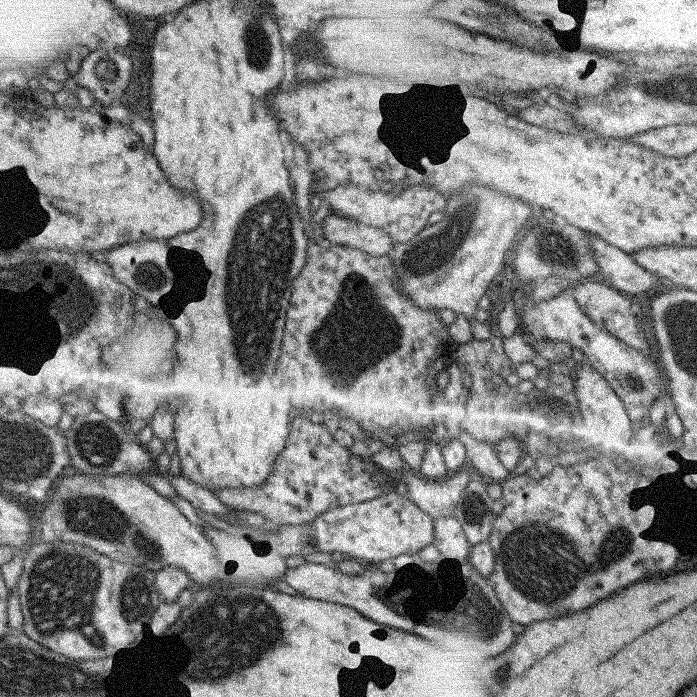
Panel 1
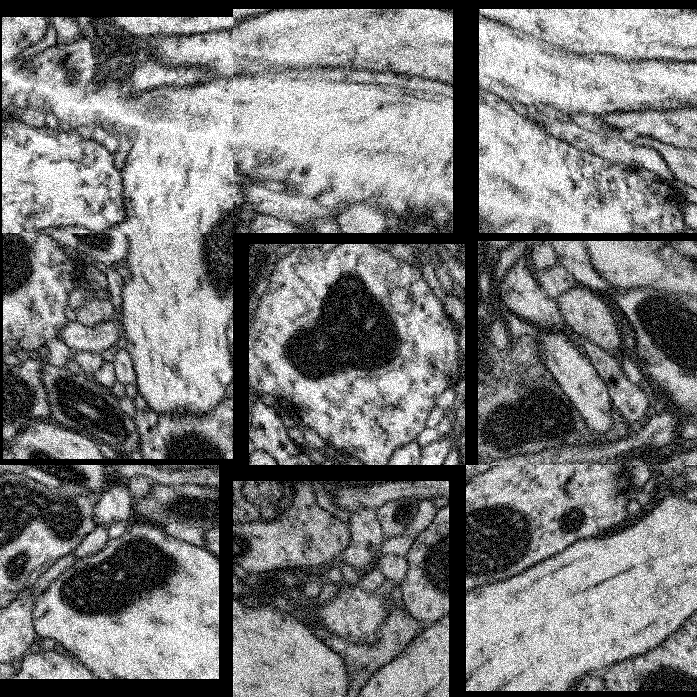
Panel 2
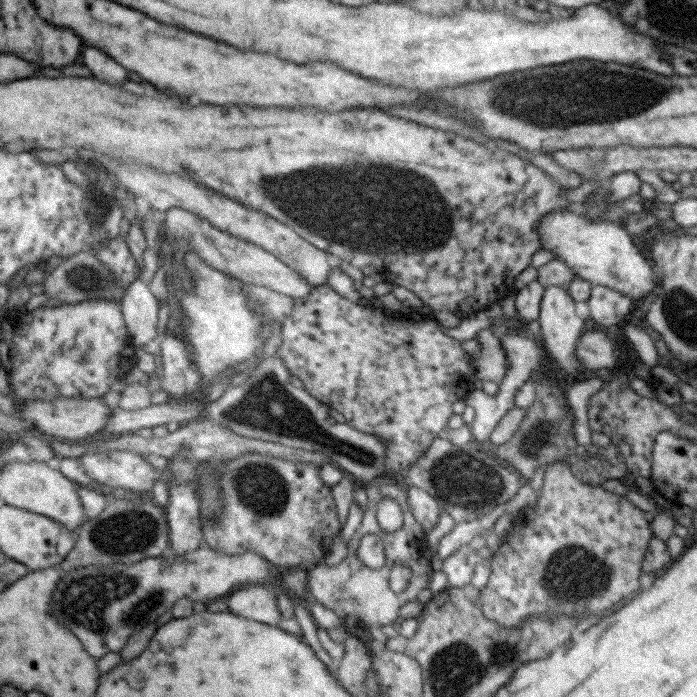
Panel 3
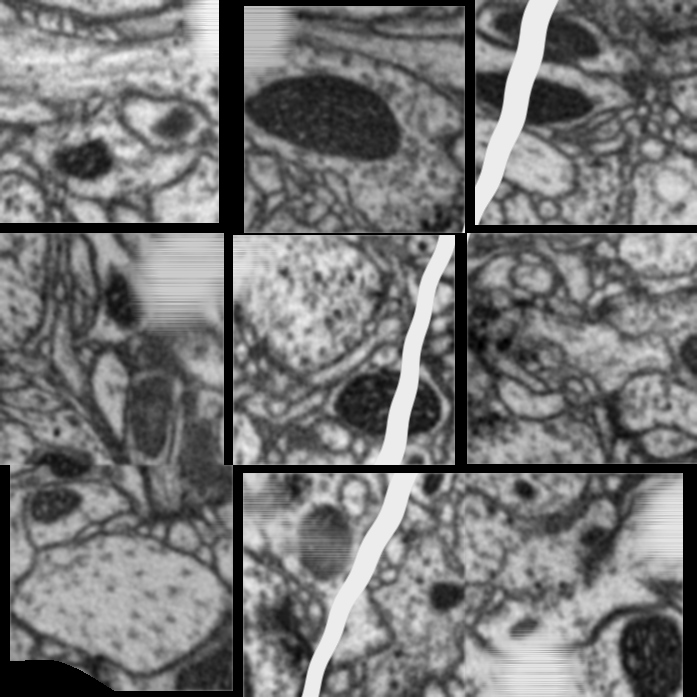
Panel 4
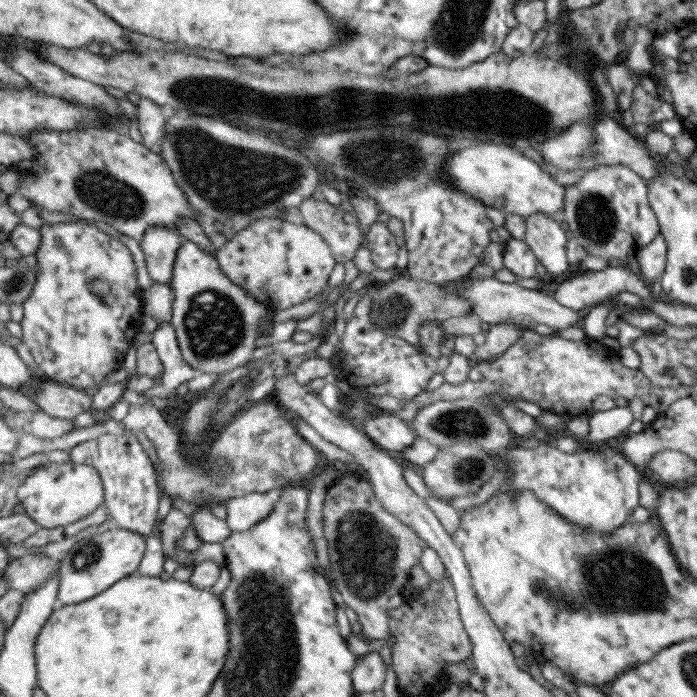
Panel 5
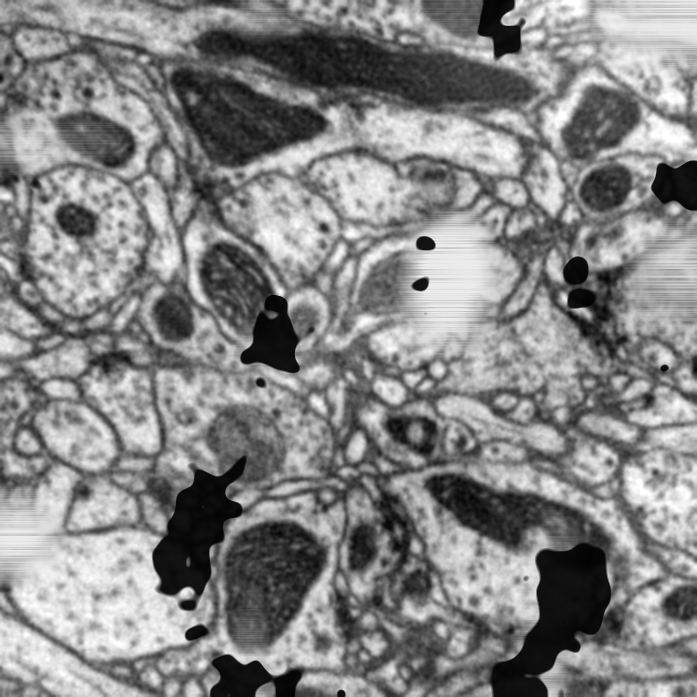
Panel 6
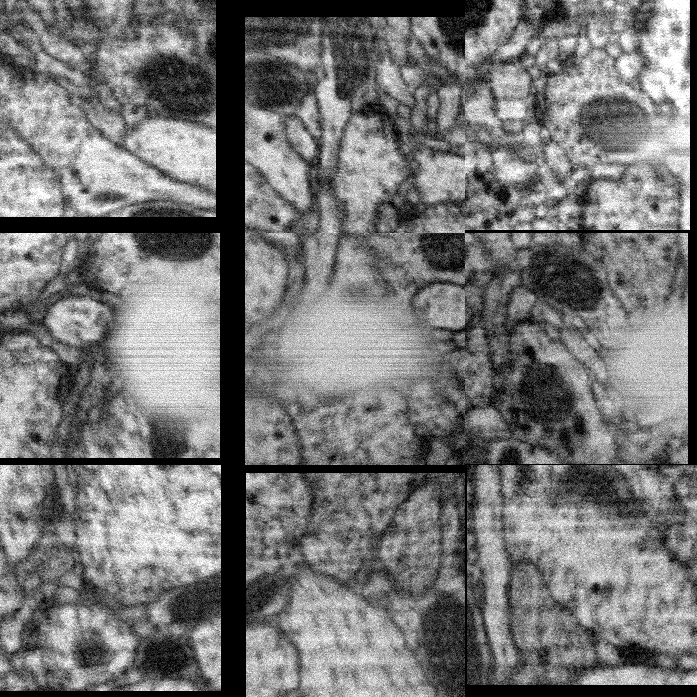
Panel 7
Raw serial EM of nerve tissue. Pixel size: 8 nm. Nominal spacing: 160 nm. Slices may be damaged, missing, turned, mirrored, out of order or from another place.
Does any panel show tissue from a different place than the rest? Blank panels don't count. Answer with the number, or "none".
7

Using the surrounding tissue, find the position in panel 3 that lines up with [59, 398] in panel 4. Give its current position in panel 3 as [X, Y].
[119, 455]

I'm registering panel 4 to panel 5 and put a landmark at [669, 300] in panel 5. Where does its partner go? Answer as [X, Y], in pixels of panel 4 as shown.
[632, 257]

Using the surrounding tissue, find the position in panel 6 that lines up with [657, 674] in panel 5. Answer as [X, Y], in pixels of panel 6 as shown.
[625, 623]

